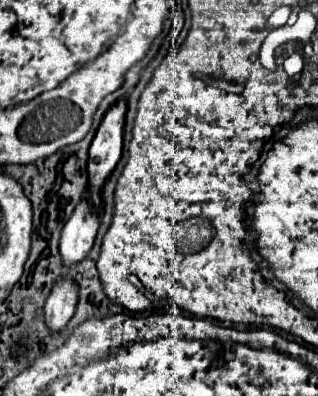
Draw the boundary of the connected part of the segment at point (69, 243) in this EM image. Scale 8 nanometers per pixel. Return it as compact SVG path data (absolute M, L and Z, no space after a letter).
M83 199L61 233L59 253L65 267L73 267L89 255L99 229L99 221L99 215Z

